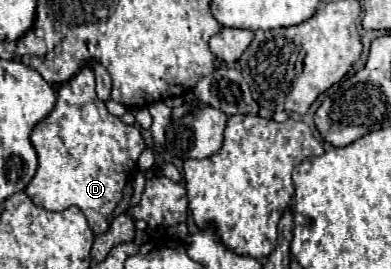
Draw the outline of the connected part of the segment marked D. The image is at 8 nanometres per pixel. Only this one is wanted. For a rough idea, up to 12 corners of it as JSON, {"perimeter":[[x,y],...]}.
{"perimeter":[[88,65],[30,139],[26,187],[96,235],[146,145],[96,97]]}

